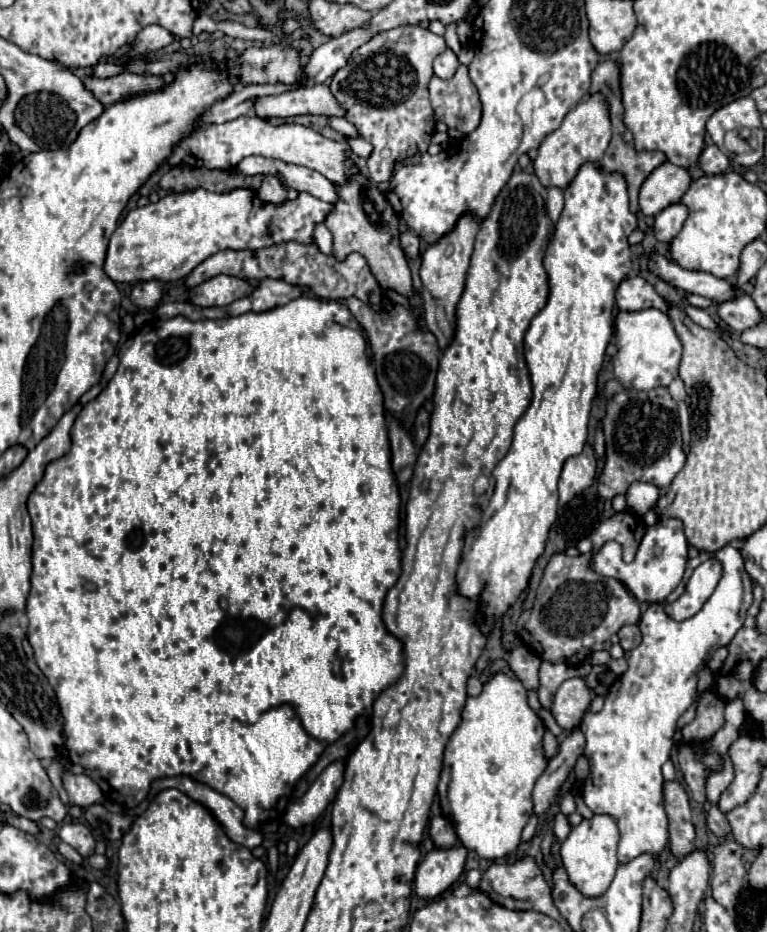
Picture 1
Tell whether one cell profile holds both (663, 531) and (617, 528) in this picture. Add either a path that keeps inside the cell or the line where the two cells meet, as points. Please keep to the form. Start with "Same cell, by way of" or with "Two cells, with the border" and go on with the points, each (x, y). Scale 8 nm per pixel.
Two cells, with the border (593, 553), (597, 554), (598, 550), (601, 550), (605, 543), (616, 541), (620, 544), (623, 561), (631, 563), (639, 550), (639, 545), (647, 528)

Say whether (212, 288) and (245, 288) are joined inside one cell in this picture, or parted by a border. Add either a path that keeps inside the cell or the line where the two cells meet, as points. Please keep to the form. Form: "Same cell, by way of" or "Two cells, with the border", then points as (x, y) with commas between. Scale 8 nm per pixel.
Same cell, by way of (229, 288)

